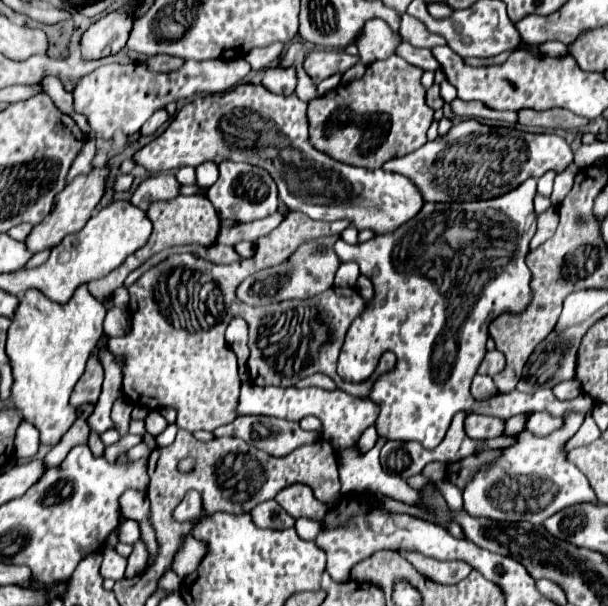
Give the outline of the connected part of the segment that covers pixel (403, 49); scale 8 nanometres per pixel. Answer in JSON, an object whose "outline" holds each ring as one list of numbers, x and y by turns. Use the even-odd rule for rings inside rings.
{"outline":[[402,43,402,45,396,49,396,55,406,57,408,63,412,63,412,65,424,67,424,71,436,71,436,69,440,67,440,65,436,63,436,57,432,55,430,49,414,47,414,45,410,45,410,43]]}

